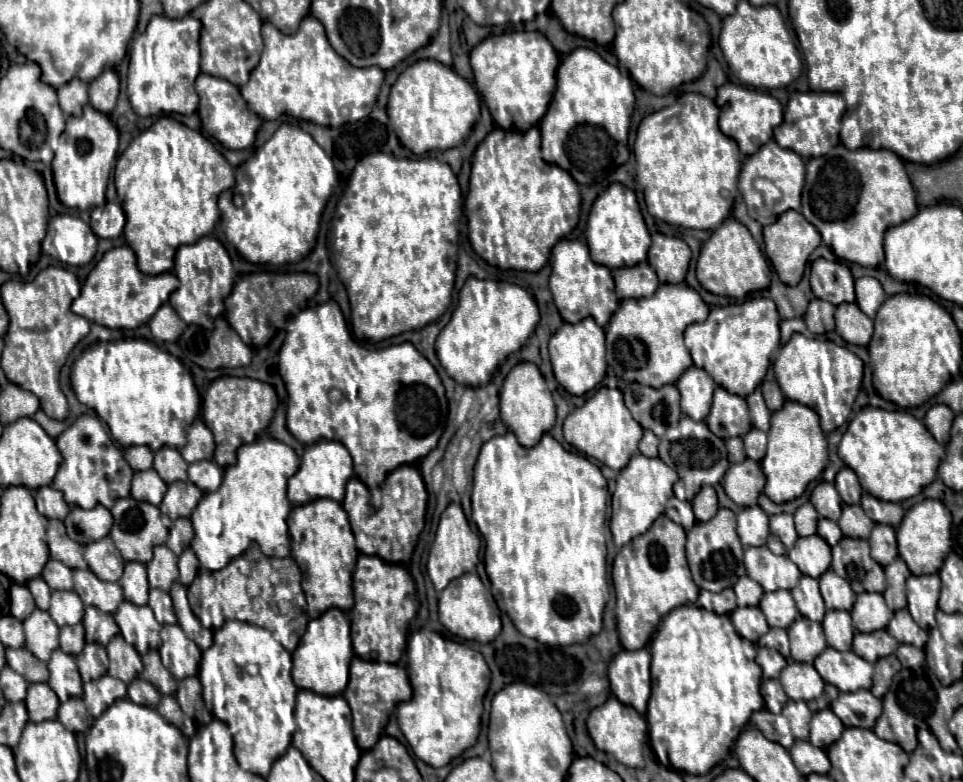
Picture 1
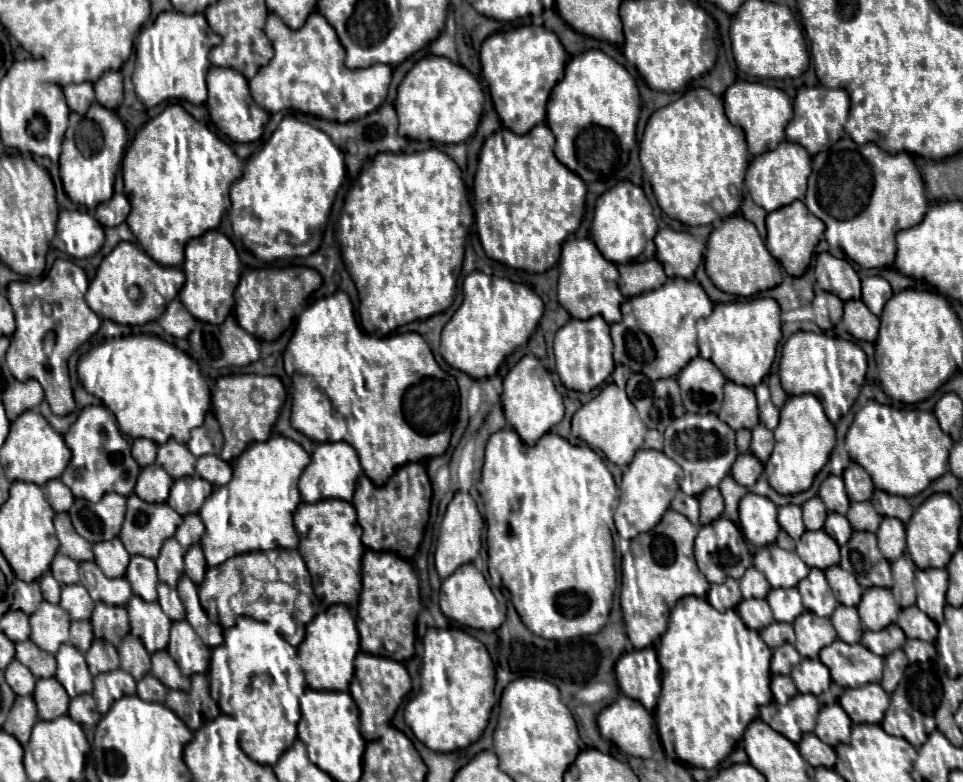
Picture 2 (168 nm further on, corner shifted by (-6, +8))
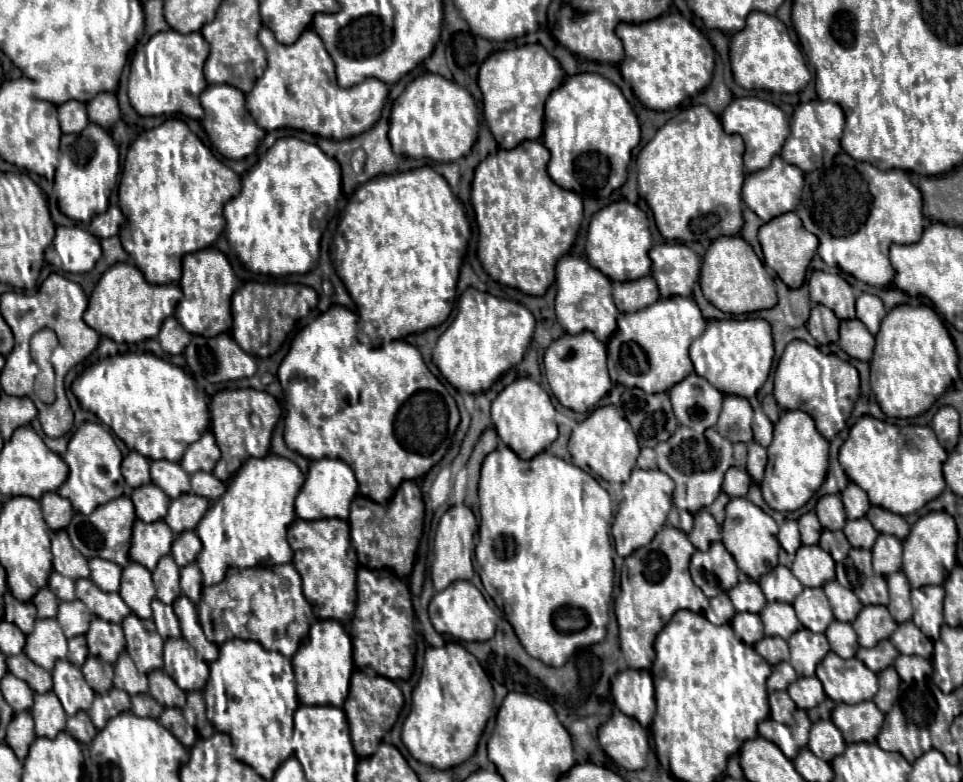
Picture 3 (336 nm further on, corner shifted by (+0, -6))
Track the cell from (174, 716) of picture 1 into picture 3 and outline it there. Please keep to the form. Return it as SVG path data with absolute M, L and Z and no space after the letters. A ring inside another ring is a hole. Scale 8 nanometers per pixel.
M165 708L159 722L171 730L171 734L175 734L175 738L179 738L185 746L193 746L193 742L187 738L187 722L185 722L185 716L179 708Z

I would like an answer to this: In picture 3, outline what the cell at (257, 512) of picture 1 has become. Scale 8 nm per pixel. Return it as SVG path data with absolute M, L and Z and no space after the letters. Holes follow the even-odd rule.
M277 454L249 458L241 466L231 478L223 498L209 506L203 522L199 522L195 530L203 542L197 566L203 572L205 586L219 584L230 567L245 569L291 562L293 550L287 542L287 526L295 520L293 502L303 482L303 472L291 460L279 458Z

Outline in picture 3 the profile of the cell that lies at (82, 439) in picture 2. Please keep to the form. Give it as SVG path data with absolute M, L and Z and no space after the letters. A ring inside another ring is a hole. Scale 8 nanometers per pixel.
M93 422L81 424L77 428L77 432L73 434L73 438L69 440L67 452L63 456L63 460L69 466L69 478L57 490L59 496L67 498L73 504L73 510L81 512L81 514L91 514L103 502L123 496L127 486L121 476L121 458L123 456L109 430L105 430L103 426L93 424Z

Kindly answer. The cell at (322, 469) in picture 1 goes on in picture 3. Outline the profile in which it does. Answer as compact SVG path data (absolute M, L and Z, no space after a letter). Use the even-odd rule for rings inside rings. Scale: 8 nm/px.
M321 458L313 460L309 466L307 480L295 500L295 512L303 520L319 520L319 518L341 518L347 520L351 500L357 494L357 480L353 470L343 460Z

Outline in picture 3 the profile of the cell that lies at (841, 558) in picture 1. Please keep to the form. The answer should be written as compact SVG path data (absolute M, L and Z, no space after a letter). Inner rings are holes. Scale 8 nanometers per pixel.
M853 548L849 556L837 564L837 582L849 590L853 590L863 604L887 604L887 592L879 592L873 580L873 570L869 568L871 552Z

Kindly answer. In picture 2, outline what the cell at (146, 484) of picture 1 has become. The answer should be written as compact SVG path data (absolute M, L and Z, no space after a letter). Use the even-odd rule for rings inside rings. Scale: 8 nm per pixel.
M151 464L141 468L141 476L137 478L137 484L135 484L135 494L141 496L141 500L165 502L169 496L171 484L173 484L173 478L159 464Z

